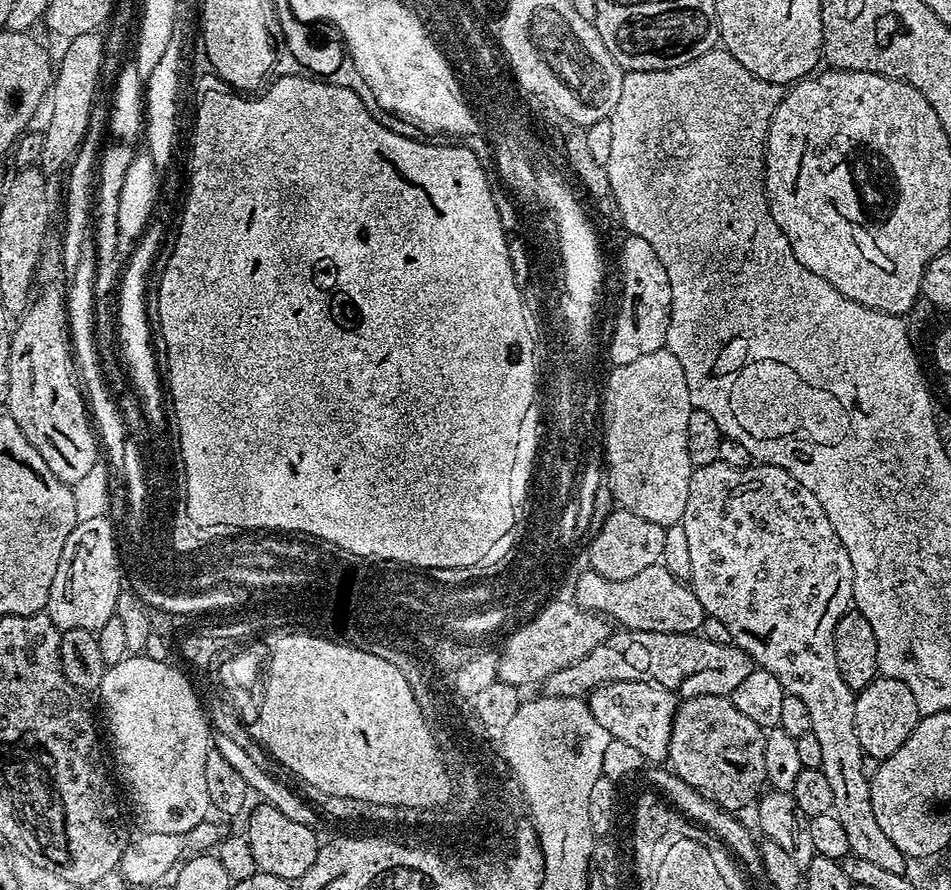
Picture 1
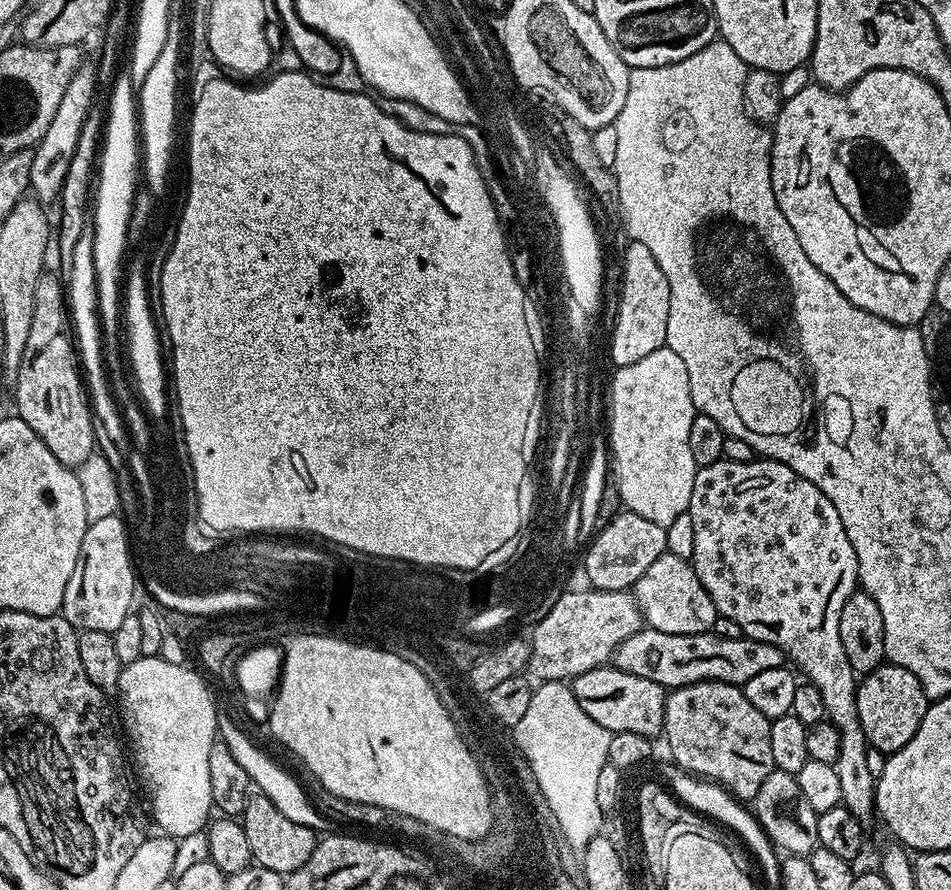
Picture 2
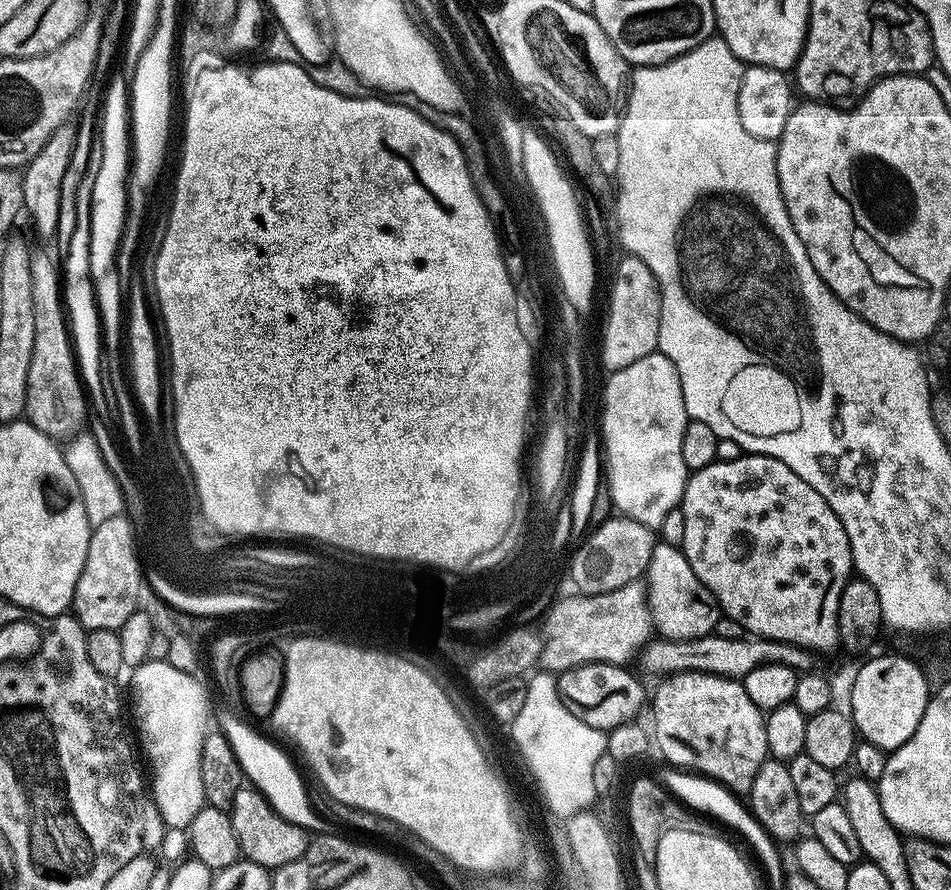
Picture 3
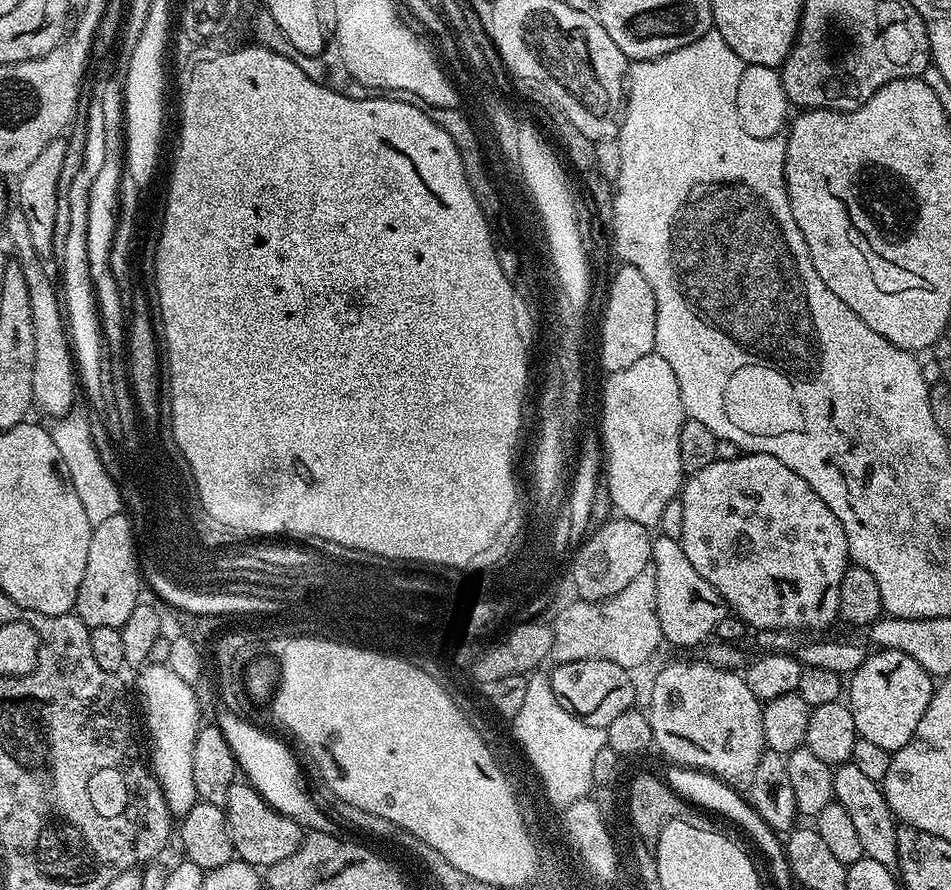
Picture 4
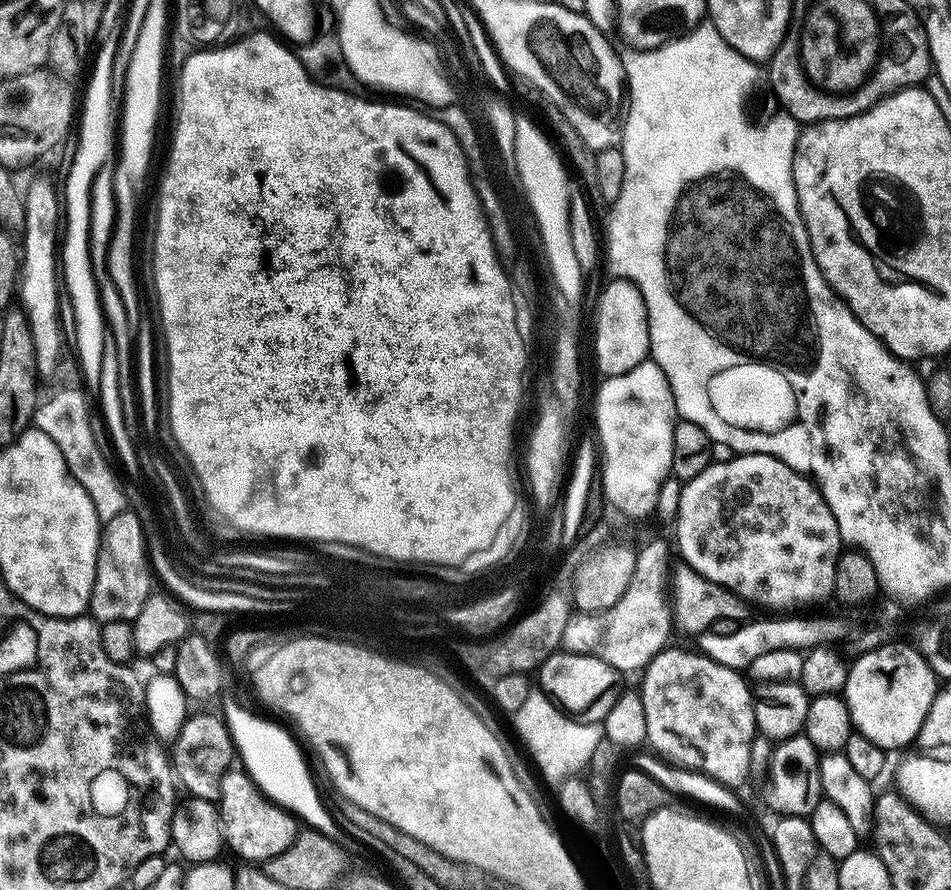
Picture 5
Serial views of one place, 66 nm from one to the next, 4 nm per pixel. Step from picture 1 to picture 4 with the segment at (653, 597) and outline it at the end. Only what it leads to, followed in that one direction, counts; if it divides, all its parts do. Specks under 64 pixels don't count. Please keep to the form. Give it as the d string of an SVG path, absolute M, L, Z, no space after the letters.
M661 535L653 543L652 560L656 574L656 613L660 630L665 641L668 640L676 648L692 648L704 639L711 637L718 622L726 615L724 599L690 566L690 558L686 558L684 547L679 540L671 540Z

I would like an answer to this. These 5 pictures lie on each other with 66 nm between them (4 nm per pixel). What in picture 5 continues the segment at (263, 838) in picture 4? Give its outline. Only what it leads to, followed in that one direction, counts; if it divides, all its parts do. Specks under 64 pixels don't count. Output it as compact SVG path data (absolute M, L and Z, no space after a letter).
M229 770L222 778L218 807L227 851L237 852L244 862L263 862L282 854L296 841L298 820L275 804L244 770Z

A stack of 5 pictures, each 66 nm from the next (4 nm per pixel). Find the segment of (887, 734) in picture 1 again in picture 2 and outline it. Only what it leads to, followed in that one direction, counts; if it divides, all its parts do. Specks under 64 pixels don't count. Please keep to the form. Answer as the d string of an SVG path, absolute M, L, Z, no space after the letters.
M887 662L867 673L856 689L856 709L864 738L871 747L885 754L898 751L914 738L929 703L928 695L910 670L902 670L902 666Z

